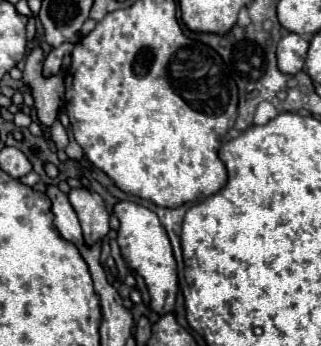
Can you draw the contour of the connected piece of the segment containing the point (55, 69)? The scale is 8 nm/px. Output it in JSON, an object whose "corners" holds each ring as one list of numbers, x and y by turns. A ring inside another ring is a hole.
{"corners":[[69,43,61,45,59,49,53,49,53,51,47,55,47,59,45,59,43,75,45,75,45,77,57,75,57,73,59,73,59,69,61,69,61,59,63,59,63,55,67,55,69,51,71,51,71,45,69,45]]}

